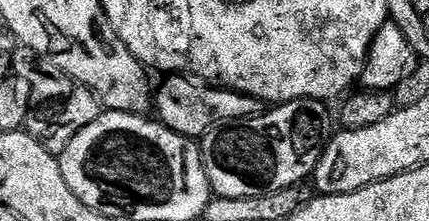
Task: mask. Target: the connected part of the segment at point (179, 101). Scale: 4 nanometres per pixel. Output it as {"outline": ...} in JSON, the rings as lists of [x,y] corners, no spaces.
{"outline":[[[170,74],[163,80],[166,81],[159,88],[157,85],[153,93],[152,108],[155,113],[158,111],[157,119],[165,128],[181,136],[201,138],[215,124],[244,120],[259,115],[264,108],[263,101],[245,96],[242,92],[231,92],[229,88],[221,86],[199,86],[193,79],[182,74]]]}

